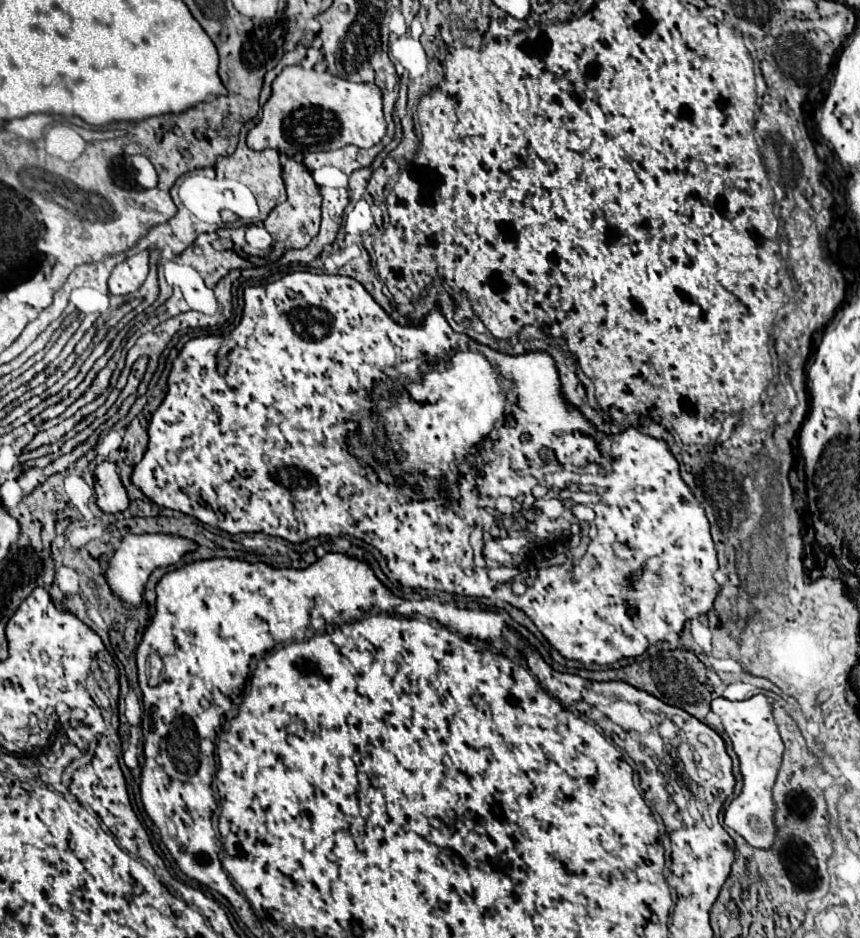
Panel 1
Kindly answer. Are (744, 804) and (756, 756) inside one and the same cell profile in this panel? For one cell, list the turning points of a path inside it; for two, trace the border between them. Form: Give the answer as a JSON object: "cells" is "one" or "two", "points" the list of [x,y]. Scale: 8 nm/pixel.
{"cells":"one","points":[[753,779]]}

